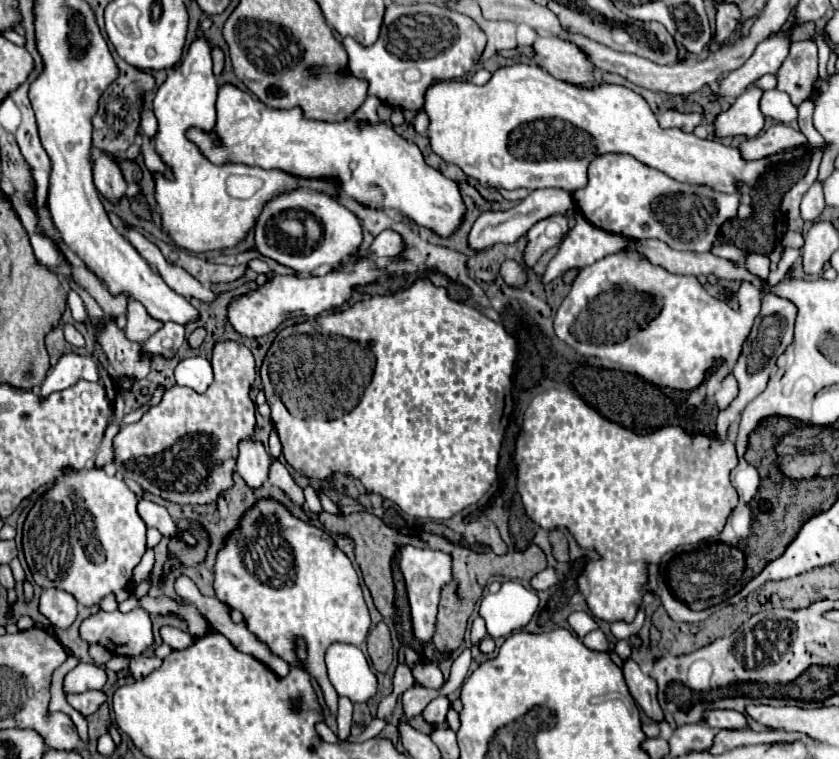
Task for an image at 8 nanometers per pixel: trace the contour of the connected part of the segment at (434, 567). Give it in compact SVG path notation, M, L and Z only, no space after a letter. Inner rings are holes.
M406 545L406 547L400 549L400 571L404 575L406 591L408 591L408 599L410 599L414 635L422 643L430 643L432 635L436 631L436 613L438 613L440 591L452 579L452 557L442 553L442 551L418 549L418 547Z

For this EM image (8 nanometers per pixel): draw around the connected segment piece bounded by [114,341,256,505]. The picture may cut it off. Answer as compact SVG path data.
M220 341L212 353L212 367L214 383L206 393L174 385L158 407L114 437L116 463L124 463L128 479L172 503L206 505L232 489L238 443L254 435L256 405L248 395L256 377L252 351L244 343Z

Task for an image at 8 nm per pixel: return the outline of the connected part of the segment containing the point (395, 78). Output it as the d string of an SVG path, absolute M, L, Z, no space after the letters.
M388 3L380 37L370 47L350 37L344 39L350 71L370 83L368 95L376 95L388 105L402 105L414 113L422 109L424 93L432 83L462 79L480 59L484 47L484 31L470 17L430 3Z

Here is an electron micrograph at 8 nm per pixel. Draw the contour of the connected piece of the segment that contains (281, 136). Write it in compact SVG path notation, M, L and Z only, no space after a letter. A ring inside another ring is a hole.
M220 85L216 133L204 133L198 129L190 129L188 137L216 165L234 161L234 163L258 165L264 169L280 169L300 179L334 179L338 183L338 189L346 193L348 197L352 197L354 201L358 201L360 205L364 207L374 205L380 211L394 209L406 221L414 221L416 225L426 227L440 237L452 237L462 225L464 215L466 215L466 205L462 201L458 183L444 177L442 171L426 165L422 151L414 143L400 137L388 123L372 125L368 121L340 121L340 123L316 121L316 119L304 117L300 107L272 109L246 91L240 91L232 85Z

